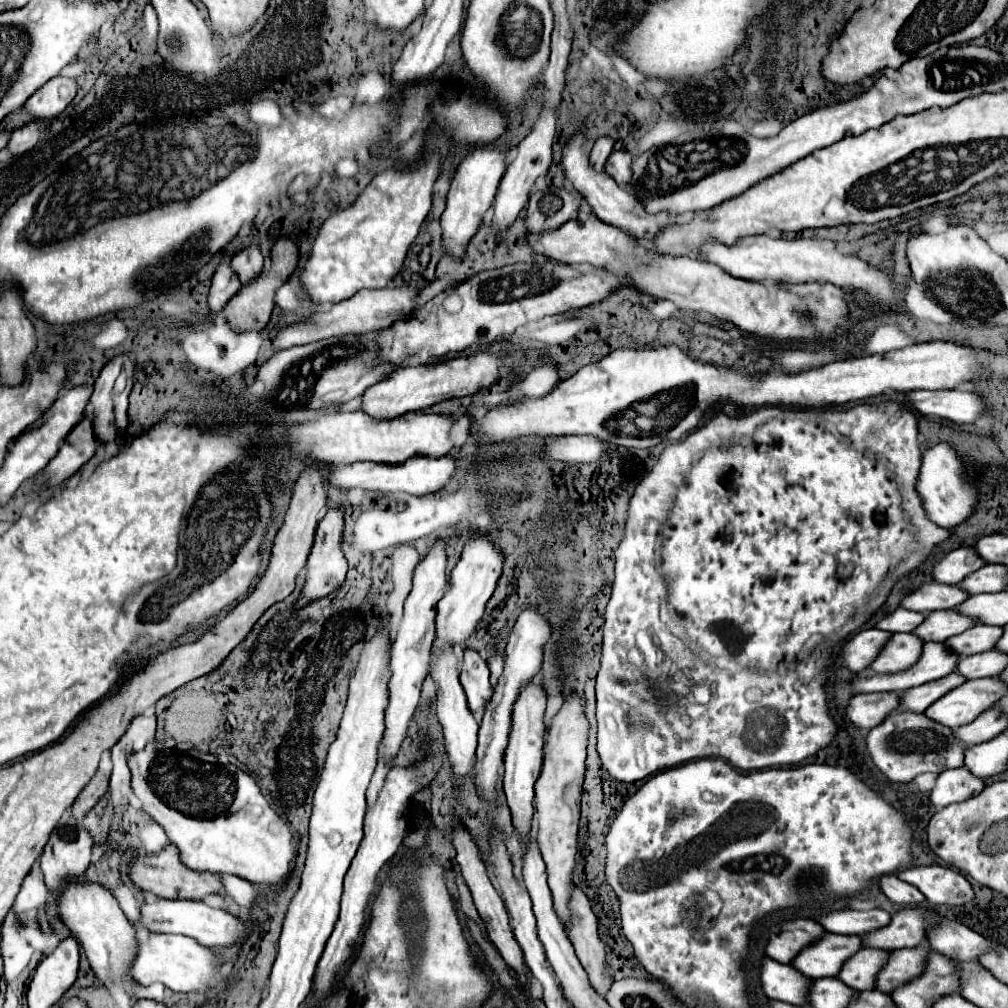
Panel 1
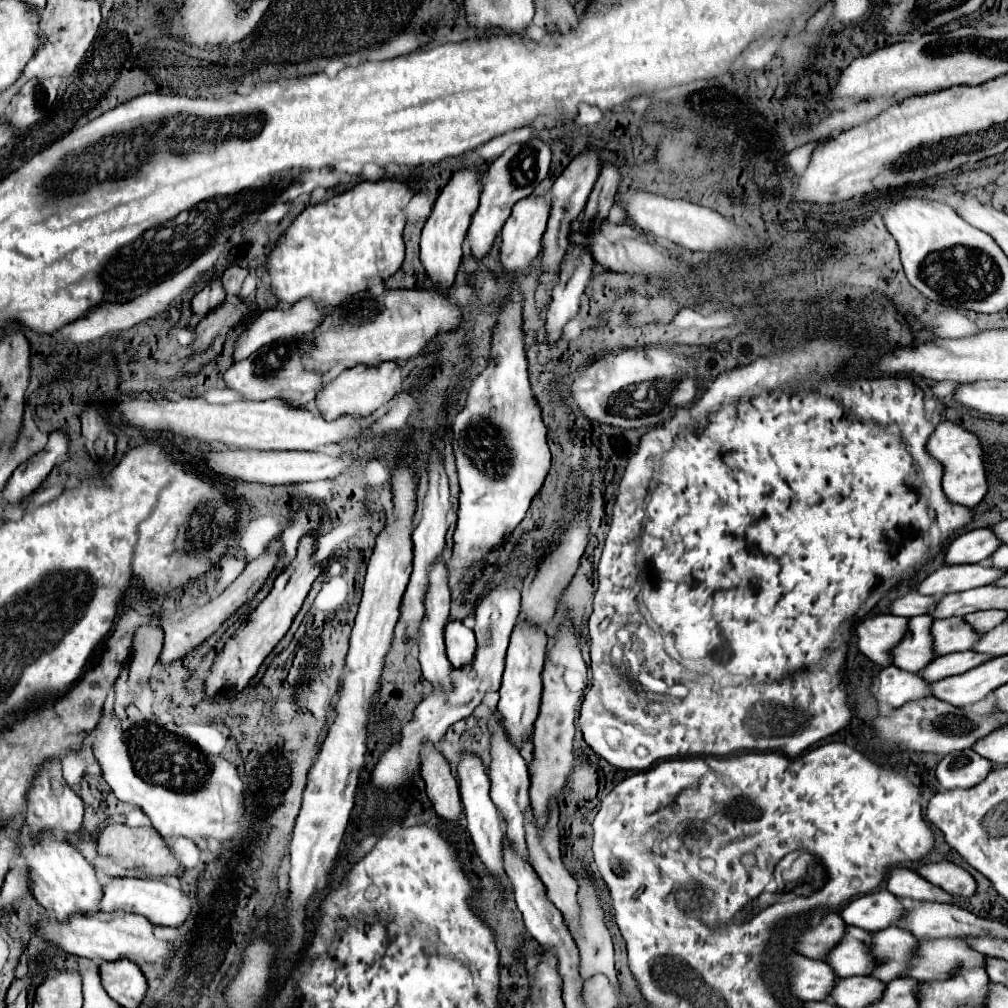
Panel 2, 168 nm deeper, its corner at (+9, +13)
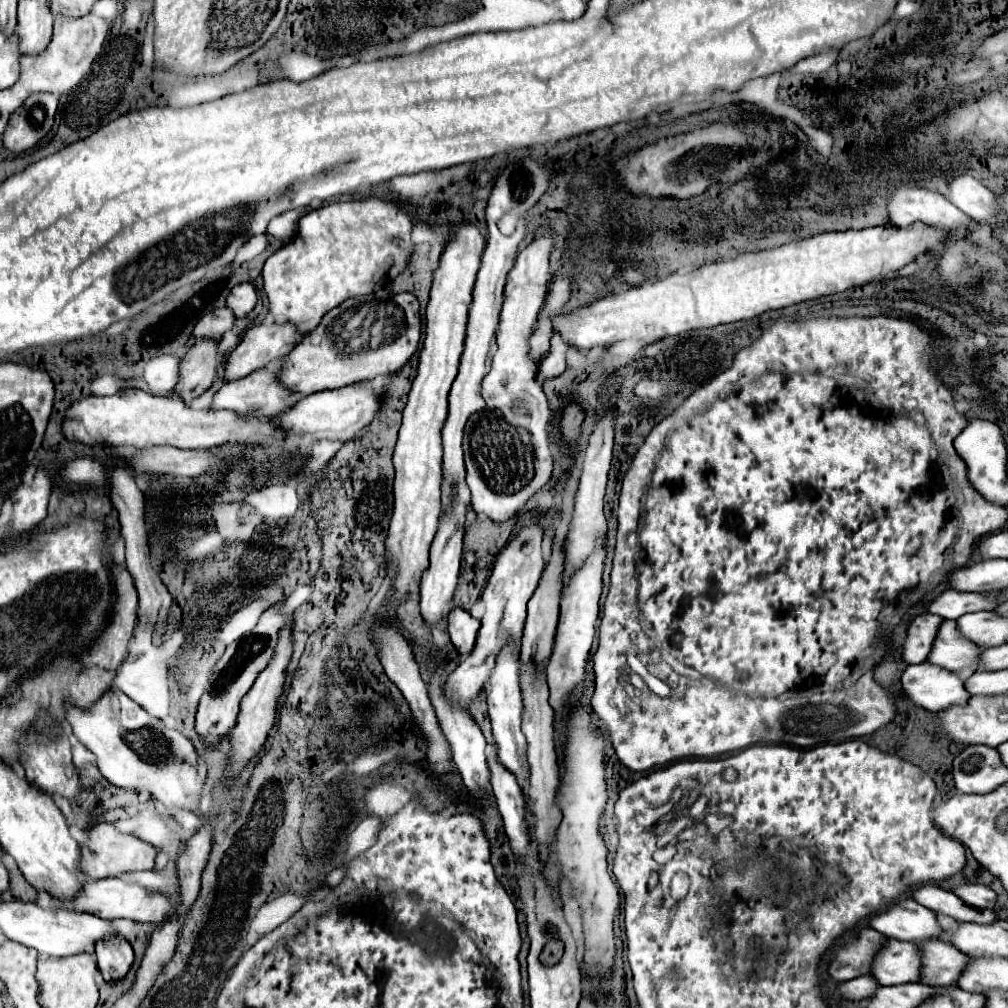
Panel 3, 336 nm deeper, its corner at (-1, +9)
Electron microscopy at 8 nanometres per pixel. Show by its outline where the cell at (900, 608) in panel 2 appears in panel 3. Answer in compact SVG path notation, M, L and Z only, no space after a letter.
M946 590L942 592L928 608L930 614L936 614L946 620L958 620L962 614L978 612L978 610L994 610L996 600L990 594L974 594L974 592L958 592L958 590Z

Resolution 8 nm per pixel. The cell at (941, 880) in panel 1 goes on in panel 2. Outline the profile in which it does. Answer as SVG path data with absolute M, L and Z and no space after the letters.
M938 862L938 864L920 866L918 874L954 896L970 898L976 892L976 880L964 868L960 868L952 862Z

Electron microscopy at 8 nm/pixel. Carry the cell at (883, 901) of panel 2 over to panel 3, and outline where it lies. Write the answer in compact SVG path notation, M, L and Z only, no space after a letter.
M914 898L894 902L886 912L876 914L870 920L870 926L886 938L906 942L922 942L942 934L942 928L936 922L936 914L918 904Z

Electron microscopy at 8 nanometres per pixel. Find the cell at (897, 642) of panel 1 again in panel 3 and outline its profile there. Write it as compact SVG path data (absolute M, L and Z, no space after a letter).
M944 620L938 628L938 636L932 644L932 650L928 654L928 664L940 666L950 672L960 672L964 668L976 670L980 648L972 642L966 642L958 634L954 620Z

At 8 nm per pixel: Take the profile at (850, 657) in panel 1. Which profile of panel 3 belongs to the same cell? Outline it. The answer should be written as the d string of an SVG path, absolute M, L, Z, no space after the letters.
M920 614L912 620L902 644L902 660L906 664L922 664L926 660L940 622L942 620L934 614Z

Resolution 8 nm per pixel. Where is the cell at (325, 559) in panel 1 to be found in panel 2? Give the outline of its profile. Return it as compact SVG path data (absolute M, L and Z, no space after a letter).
M306 534L300 540L296 560L276 578L270 594L258 604L258 608L248 616L248 620L242 622L240 628L232 634L232 638L226 640L224 648L218 652L216 662L210 668L210 674L206 676L206 686L204 686L204 696L206 698L214 698L224 688L236 688L236 692L242 692L248 686L248 682L256 676L264 658L284 638L284 634L288 632L294 616L302 608L302 602L308 596L312 582L322 572L322 564L312 564L314 540L316 540L314 534Z

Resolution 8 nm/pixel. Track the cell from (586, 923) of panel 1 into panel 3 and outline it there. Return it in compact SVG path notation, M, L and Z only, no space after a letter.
M528 666L520 678L522 686L522 700L524 700L524 720L522 720L522 732L528 740L528 762L530 762L530 786L526 790L528 806L534 816L534 828L532 836L538 842L538 858L542 864L550 860L550 846L556 838L556 830L562 822L560 808L556 804L556 794L560 786L560 766L558 766L558 752L554 742L554 712L548 704L548 686L546 686L546 674L544 670L538 670L536 666Z

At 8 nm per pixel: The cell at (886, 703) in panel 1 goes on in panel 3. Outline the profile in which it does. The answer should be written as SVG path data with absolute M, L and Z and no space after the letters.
M928 662L908 666L902 674L902 688L906 696L920 708L938 712L954 704L964 704L970 696L964 682L944 668Z

